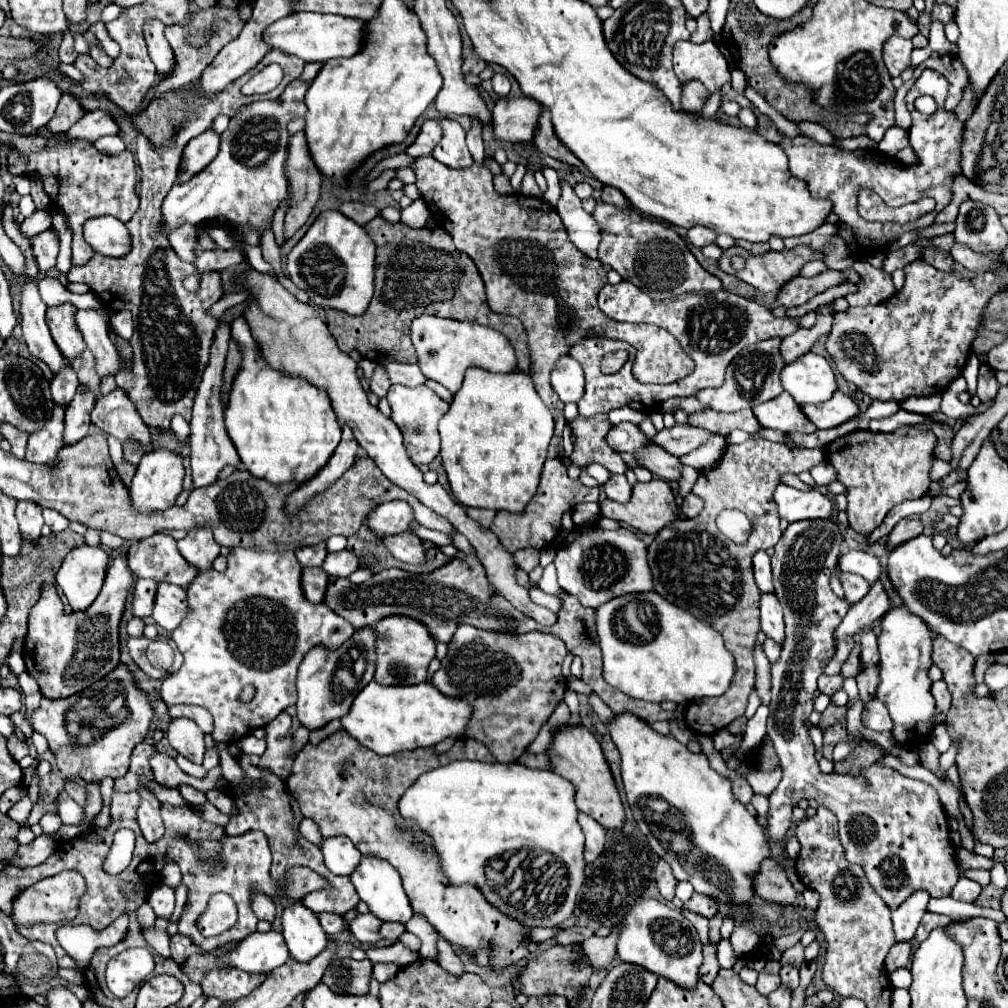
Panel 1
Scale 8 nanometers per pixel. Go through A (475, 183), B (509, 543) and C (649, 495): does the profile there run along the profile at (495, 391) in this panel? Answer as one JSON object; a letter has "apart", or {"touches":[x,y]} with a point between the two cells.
{"A":{"touches":[543,402]},"B":{"touches":[531,498]},"C":"apart"}

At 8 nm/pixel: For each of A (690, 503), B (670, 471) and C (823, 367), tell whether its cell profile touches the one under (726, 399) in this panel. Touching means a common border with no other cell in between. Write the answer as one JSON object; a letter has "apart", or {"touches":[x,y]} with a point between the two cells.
{"A":"apart","B":"apart","C":{"touches":[780,378]}}

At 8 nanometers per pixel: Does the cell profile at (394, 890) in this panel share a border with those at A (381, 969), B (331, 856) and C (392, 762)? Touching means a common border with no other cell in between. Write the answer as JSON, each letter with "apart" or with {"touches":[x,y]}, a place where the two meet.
{"A":"apart","B":{"touches":[356,867]},"C":{"touches":[398,874]}}

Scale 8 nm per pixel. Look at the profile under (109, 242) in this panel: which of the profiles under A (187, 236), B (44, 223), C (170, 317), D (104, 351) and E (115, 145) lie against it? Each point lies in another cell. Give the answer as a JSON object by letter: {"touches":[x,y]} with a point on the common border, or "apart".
{"A":"apart","B":"apart","C":{"touches":[121,256]},"D":"apart","E":"apart"}

